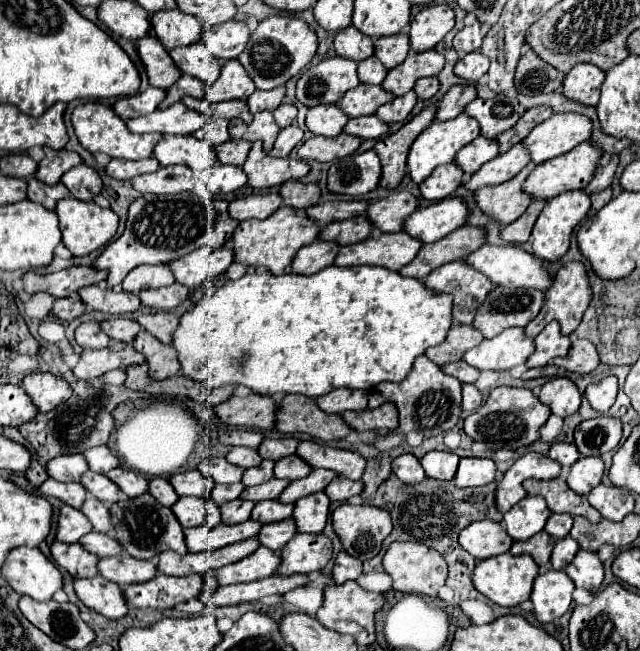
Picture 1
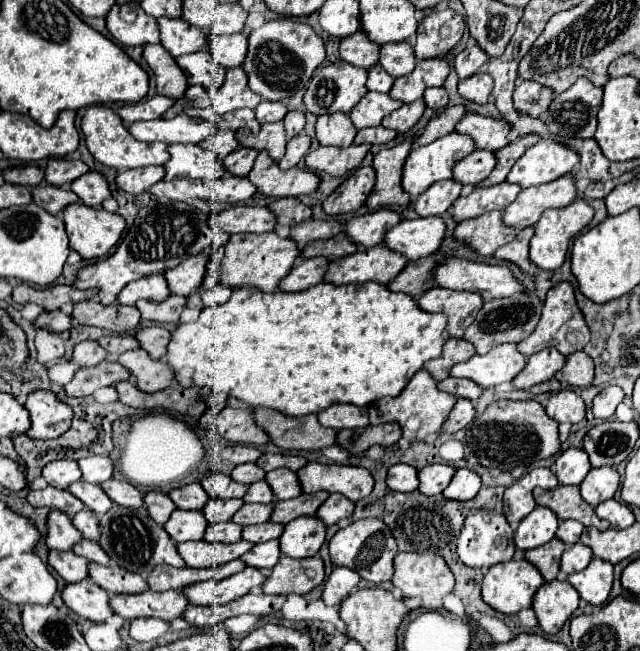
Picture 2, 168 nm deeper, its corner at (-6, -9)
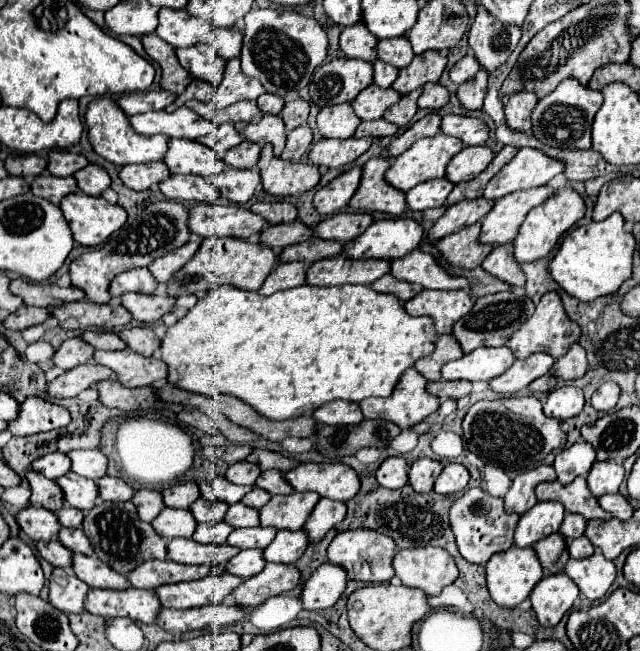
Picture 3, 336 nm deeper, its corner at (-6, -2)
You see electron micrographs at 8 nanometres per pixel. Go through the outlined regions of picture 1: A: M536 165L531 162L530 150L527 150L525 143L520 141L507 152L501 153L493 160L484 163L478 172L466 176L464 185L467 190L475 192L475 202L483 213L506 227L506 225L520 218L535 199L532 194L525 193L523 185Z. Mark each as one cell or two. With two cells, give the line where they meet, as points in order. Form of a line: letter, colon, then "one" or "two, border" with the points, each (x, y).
A: two, border (530, 162), (512, 177), (496, 184), (481, 185), (474, 191)

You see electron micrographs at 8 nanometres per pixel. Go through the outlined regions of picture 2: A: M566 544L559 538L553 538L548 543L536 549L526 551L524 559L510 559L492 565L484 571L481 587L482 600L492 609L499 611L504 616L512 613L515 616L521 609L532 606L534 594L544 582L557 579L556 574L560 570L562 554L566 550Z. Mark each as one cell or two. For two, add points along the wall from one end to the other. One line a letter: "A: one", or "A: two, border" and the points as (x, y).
A: two, border (524, 558), (539, 571), (545, 581)

